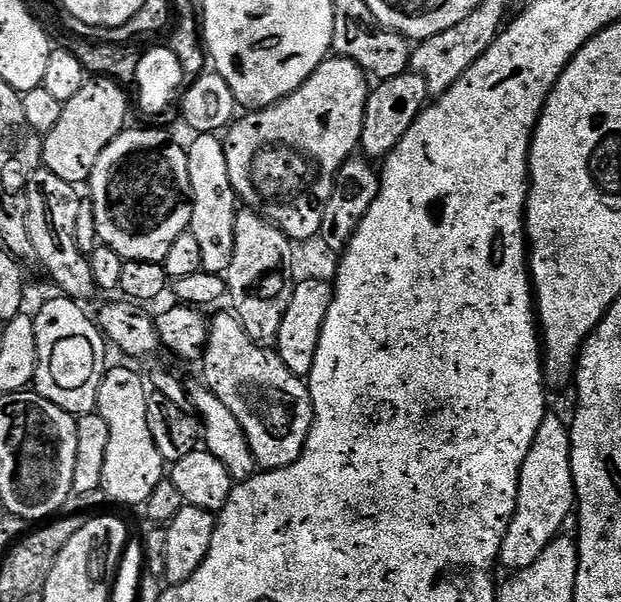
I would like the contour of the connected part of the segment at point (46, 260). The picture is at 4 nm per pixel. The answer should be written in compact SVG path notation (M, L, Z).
M45 168L33 172L33 176L27 181L27 199L29 200L29 216L27 217L27 231L29 240L33 240L35 257L38 265L47 269L47 274L52 283L60 291L65 292L66 297L76 300L91 298L97 294L97 287L93 280L91 263L88 255L77 248L77 208L81 204L81 198L74 185L61 176L53 176Z

